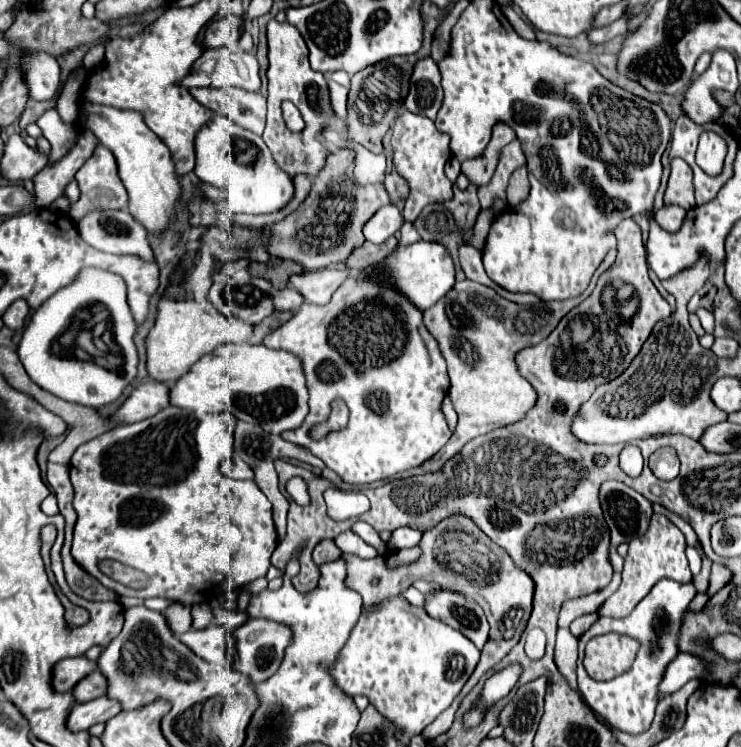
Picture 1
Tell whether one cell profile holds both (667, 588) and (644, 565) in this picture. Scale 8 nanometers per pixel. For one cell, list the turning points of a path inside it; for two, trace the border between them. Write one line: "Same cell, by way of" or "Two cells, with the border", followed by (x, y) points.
Two cells, with the border (641, 601), (641, 599), (644, 599), (649, 594), (655, 583), (658, 583), (661, 579), (673, 579), (673, 581), (678, 581), (679, 583), (692, 582)

